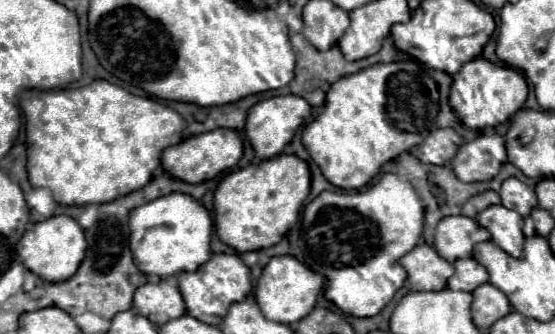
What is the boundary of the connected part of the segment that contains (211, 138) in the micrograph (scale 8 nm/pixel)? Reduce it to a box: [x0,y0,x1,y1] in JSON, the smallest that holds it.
[162,129,242,183]

